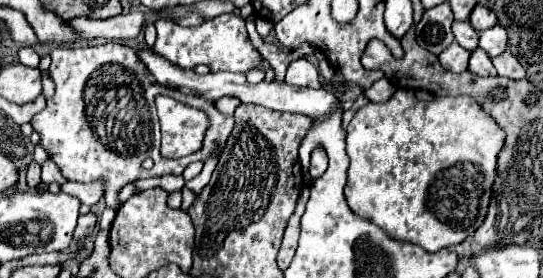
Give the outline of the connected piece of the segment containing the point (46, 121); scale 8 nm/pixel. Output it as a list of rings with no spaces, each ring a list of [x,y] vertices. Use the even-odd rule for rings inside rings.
[[[102,43],[94,47],[54,47],[50,51],[52,65],[50,77],[56,85],[54,95],[48,99],[46,107],[32,117],[30,125],[40,135],[40,145],[48,153],[62,175],[68,181],[92,183],[106,179],[106,205],[118,211],[118,193],[124,185],[160,175],[182,175],[182,171],[194,163],[204,163],[210,157],[220,157],[224,145],[234,129],[234,115],[224,115],[216,109],[214,101],[204,97],[190,97],[178,89],[168,89],[160,85],[146,65],[140,61],[134,49],[118,43]],[[156,95],[174,97],[186,105],[204,109],[210,119],[210,129],[204,139],[204,147],[182,159],[164,159],[160,155],[160,135],[158,117],[154,107]],[[146,157],[154,159],[152,171],[142,169]]]

